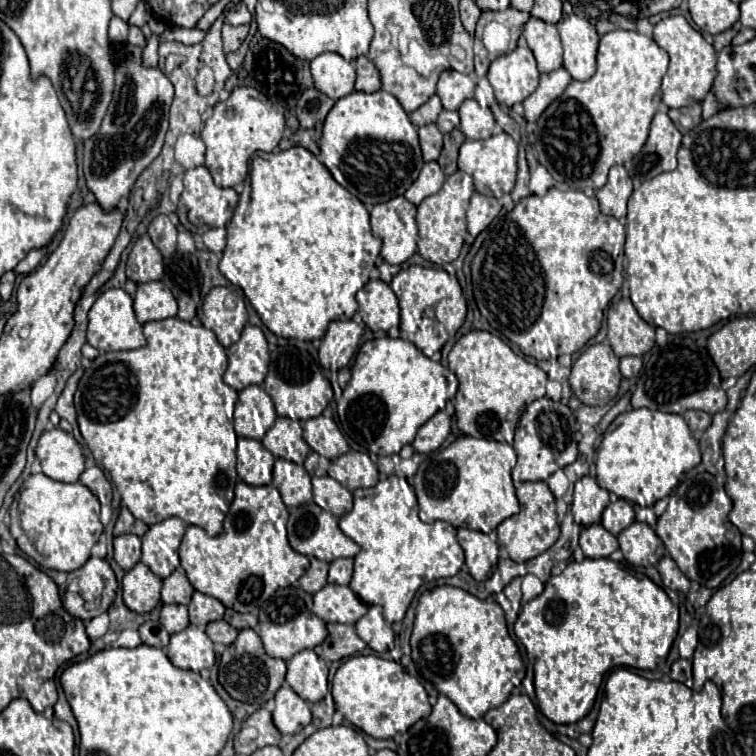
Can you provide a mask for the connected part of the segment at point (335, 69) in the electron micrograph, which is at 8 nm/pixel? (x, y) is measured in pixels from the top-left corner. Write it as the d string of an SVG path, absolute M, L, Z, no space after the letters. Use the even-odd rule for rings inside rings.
M324 52L310 62L314 86L326 96L338 100L354 90L356 70L336 52Z

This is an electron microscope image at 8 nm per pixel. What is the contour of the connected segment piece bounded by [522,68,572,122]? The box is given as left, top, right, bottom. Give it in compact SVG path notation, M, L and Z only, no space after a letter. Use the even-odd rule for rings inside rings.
M564 68L542 74L538 88L522 102L524 104L524 118L528 122L536 122L540 118L540 114L566 90L566 86L570 82L572 82L572 78Z

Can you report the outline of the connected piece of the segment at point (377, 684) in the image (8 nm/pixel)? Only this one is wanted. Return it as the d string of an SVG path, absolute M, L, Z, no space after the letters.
M360 654L348 658L334 674L332 696L336 710L372 738L392 738L396 732L404 734L414 722L426 718L432 710L419 679L406 672L399 662L378 656Z

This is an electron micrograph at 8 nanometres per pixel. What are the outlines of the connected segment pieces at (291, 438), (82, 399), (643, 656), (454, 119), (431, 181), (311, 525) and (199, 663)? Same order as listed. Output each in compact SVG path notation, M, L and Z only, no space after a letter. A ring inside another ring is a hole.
M276 418L274 426L262 438L262 444L276 456L296 464L302 464L310 452L310 446L302 438L302 426L292 418Z
M178 316L146 322L146 346L98 354L84 370L74 394L78 426L94 460L106 468L126 508L148 526L170 516L204 528L210 536L222 532L222 520L232 504L236 474L236 432L232 412L238 392L222 376L228 366L226 350L214 332L192 326Z
M584 558L582 562L570 562L564 572L560 572L558 576L552 576L548 582L546 582L546 588L540 596L536 596L534 600L526 602L522 606L522 614L518 616L516 624L514 624L514 634L518 636L518 640L524 644L527 656L530 660L533 660L534 667L534 688L536 693L536 700L538 700L538 708L542 714L546 714L548 720L556 722L556 724L572 724L572 722L578 722L582 720L588 710L592 708L594 700L596 700L598 690L603 682L606 672L611 671L618 666L628 666L628 668L640 668L640 670L654 670L658 666L658 662L662 658L668 656L668 650L676 638L676 632L678 632L678 608L672 604L672 600L668 598L668 594L656 586L650 578L634 578L626 568L620 563L610 560L610 558L598 558L598 560L592 560L592 558Z
M442 110L442 112L440 112L440 118L436 120L436 126L438 126L438 130L440 130L442 134L454 130L458 124L460 124L458 112L450 112L450 110Z
M426 162L420 176L416 178L416 182L412 182L412 186L406 190L406 200L410 200L412 204L420 204L426 196L436 194L442 184L444 184L446 176L442 172L442 168L438 166L438 162Z
M306 502L306 504L290 510L288 542L296 552L300 552L304 556L314 556L314 558L324 560L324 562L332 562L336 558L354 558L360 552L360 546L354 540L350 540L348 536L344 536L342 530L338 528L336 516L322 510L314 502Z
M192 624L182 632L170 636L166 654L174 666L194 672L200 672L202 668L210 668L216 660L212 640L206 636L202 628Z

